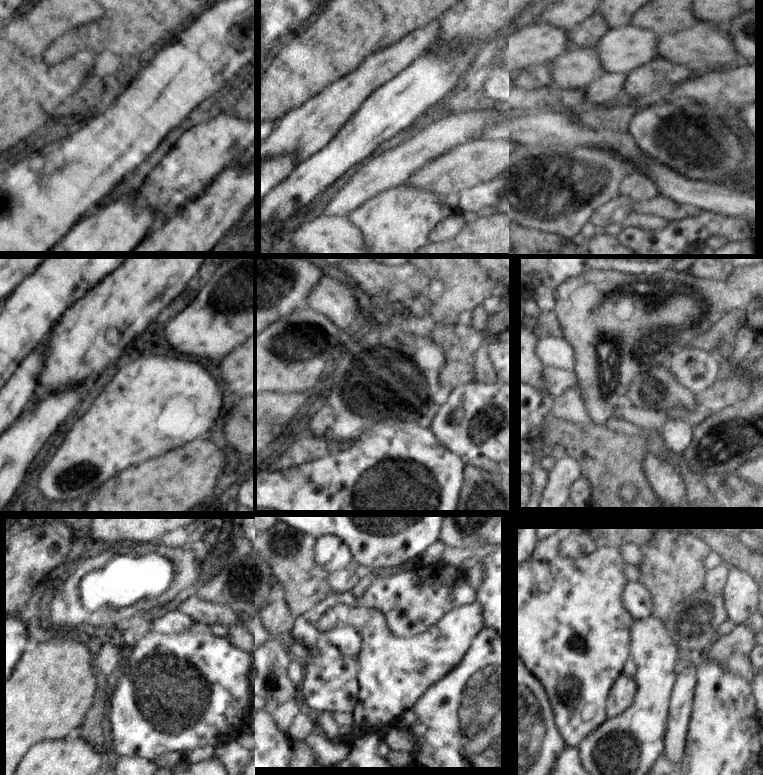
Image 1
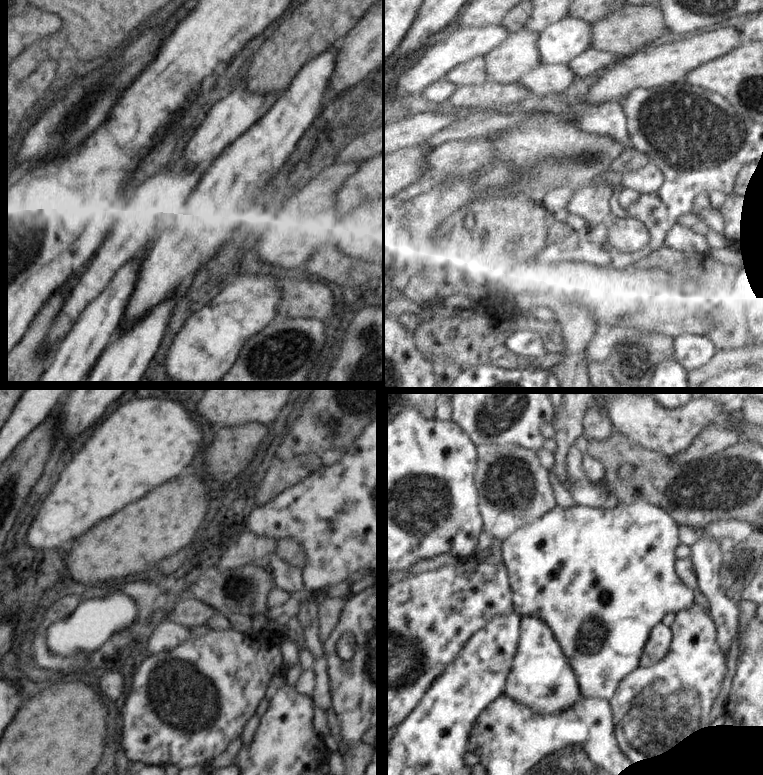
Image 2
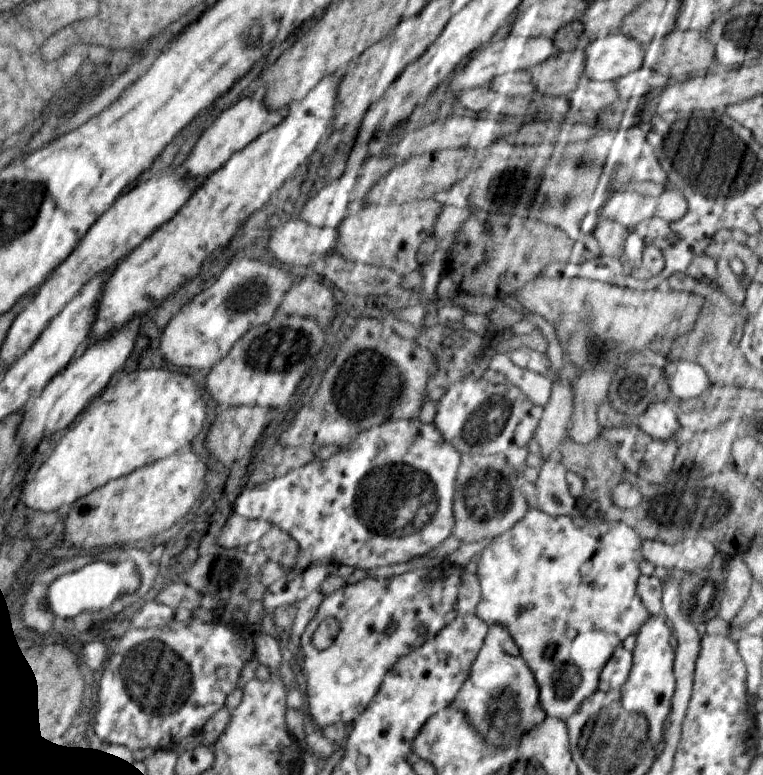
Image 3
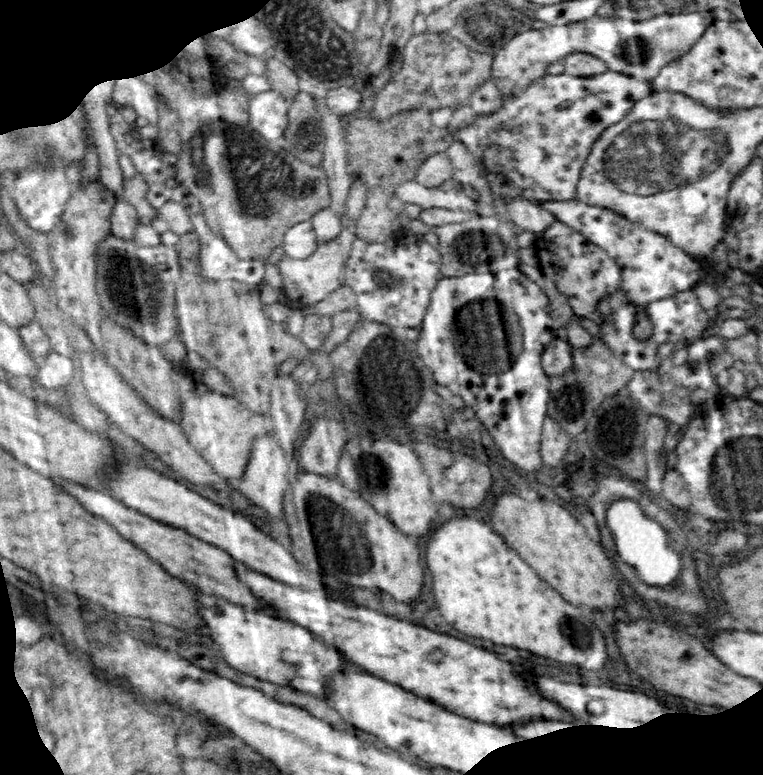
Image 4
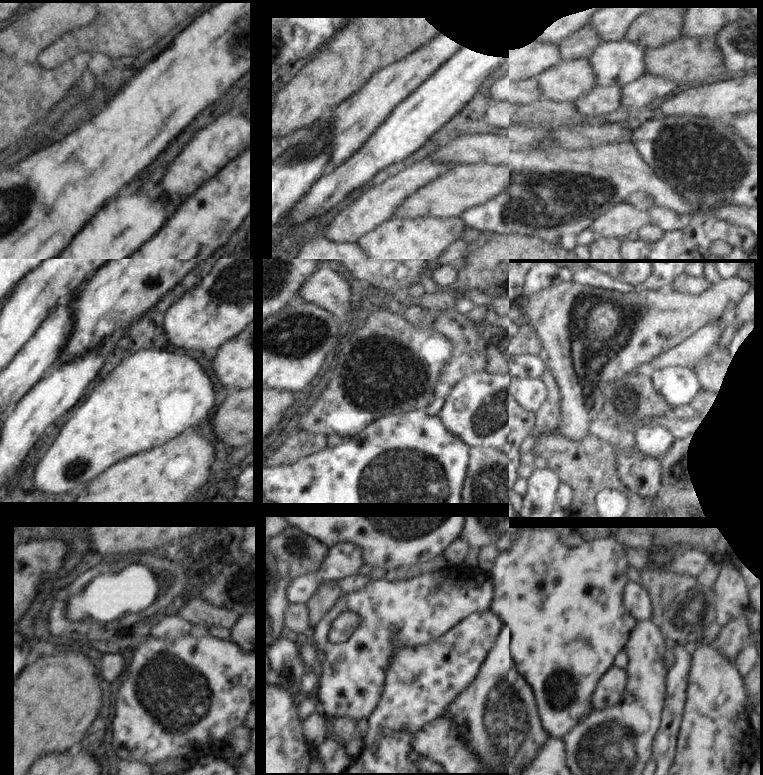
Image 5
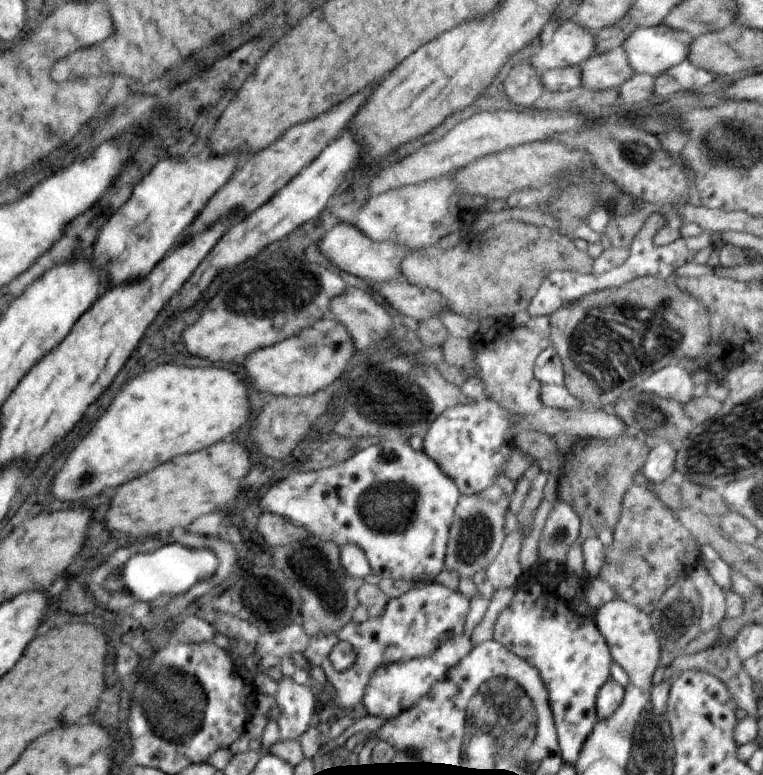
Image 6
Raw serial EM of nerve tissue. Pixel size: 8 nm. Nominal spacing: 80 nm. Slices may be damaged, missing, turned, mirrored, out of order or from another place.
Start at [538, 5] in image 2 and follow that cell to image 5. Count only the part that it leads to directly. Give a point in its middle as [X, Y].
[612, 21]

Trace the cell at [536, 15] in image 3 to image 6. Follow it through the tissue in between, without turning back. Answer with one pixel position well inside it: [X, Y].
[610, 0]

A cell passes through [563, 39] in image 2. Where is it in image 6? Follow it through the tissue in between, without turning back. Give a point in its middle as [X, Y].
[652, 50]

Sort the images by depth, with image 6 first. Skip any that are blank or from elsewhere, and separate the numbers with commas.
6, 4, 1, 5, 3, 2

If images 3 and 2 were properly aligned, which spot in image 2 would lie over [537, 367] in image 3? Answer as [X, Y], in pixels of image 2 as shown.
[544, 352]

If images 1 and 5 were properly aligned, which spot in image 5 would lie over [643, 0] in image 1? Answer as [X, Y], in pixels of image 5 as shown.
[644, 12]

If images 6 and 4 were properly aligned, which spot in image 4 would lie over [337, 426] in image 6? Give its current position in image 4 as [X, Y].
[433, 415]

